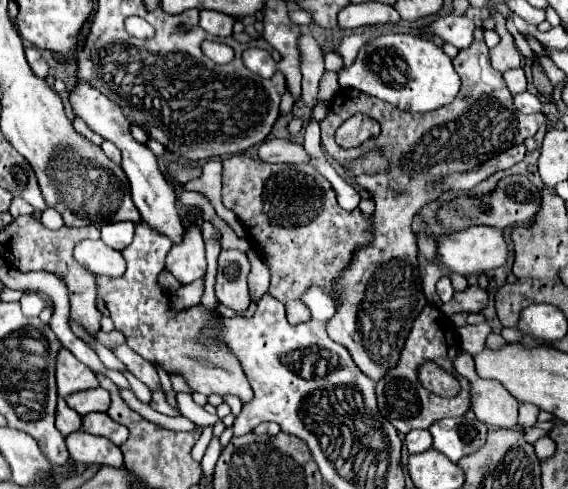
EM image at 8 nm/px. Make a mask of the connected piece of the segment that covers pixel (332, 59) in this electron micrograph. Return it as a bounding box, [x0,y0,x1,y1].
[324,52,342,72]

